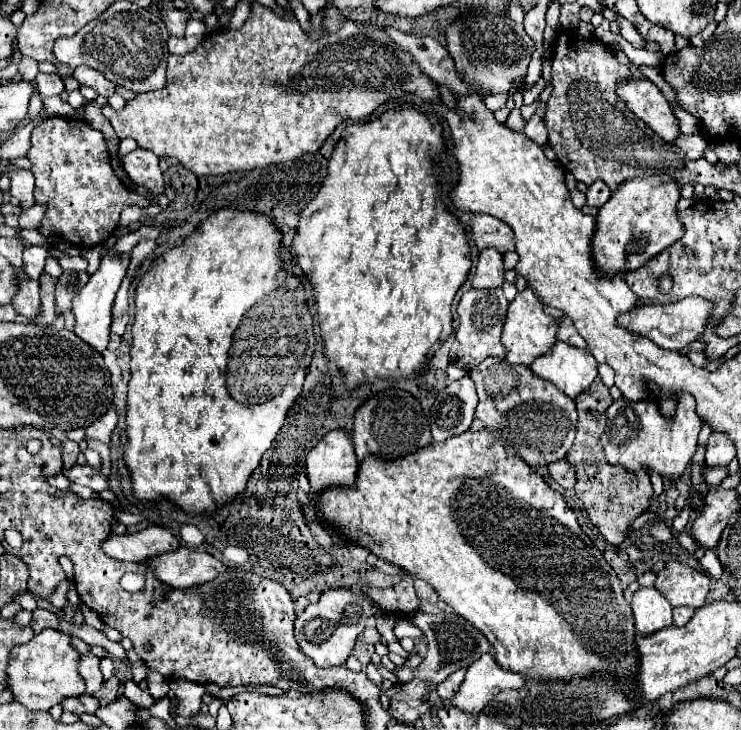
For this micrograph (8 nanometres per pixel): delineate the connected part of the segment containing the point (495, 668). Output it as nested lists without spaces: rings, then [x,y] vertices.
[[[482,654],[466,670],[466,678],[460,684],[460,690],[448,700],[448,706],[454,706],[468,714],[480,714],[486,702],[506,688],[522,688],[524,678],[520,674],[502,670],[490,654]]]

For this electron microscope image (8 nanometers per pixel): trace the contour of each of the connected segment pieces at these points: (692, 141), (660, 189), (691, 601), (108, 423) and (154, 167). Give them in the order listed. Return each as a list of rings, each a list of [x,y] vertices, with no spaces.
[[[696,132],[696,134],[690,134],[690,136],[678,134],[676,142],[672,142],[672,144],[678,146],[680,150],[684,150],[688,158],[696,160],[696,158],[702,158],[702,156],[704,156],[704,150],[706,150],[706,146],[708,146],[710,142],[708,142],[706,136],[702,136],[700,132]]]
[[[646,176],[624,182],[596,214],[596,234],[592,236],[592,260],[600,276],[612,278],[644,266],[650,258],[684,236],[676,204],[680,188],[670,176]]]
[[[668,562],[658,572],[656,590],[660,590],[672,606],[700,608],[710,590],[710,576],[680,562]]]
[[[110,406],[108,412],[104,414],[104,418],[98,418],[92,426],[86,428],[86,436],[108,444],[110,442],[110,434],[112,434],[112,430],[116,426],[116,420],[118,420],[116,418],[116,410],[114,410],[114,406]]]
[[[136,148],[134,152],[120,156],[120,162],[122,162],[122,168],[126,170],[126,174],[134,182],[146,186],[154,194],[164,194],[164,178],[158,168],[156,154],[152,154],[150,150]]]

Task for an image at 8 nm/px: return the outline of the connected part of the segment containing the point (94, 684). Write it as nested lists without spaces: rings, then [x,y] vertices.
[[[80,654],[80,674],[86,682],[86,692],[96,694],[102,688],[102,672],[98,668],[100,658],[96,658],[94,654]]]

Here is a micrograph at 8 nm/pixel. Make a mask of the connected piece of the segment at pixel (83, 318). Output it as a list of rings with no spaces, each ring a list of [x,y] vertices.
[[[108,250],[100,262],[100,268],[96,274],[90,276],[88,284],[78,292],[78,296],[72,300],[72,314],[74,314],[74,332],[80,340],[84,340],[88,346],[92,346],[98,354],[102,354],[108,346],[108,334],[110,334],[110,320],[112,320],[112,304],[114,296],[120,288],[120,282],[128,270],[130,256],[120,254],[116,256],[112,250]]]

